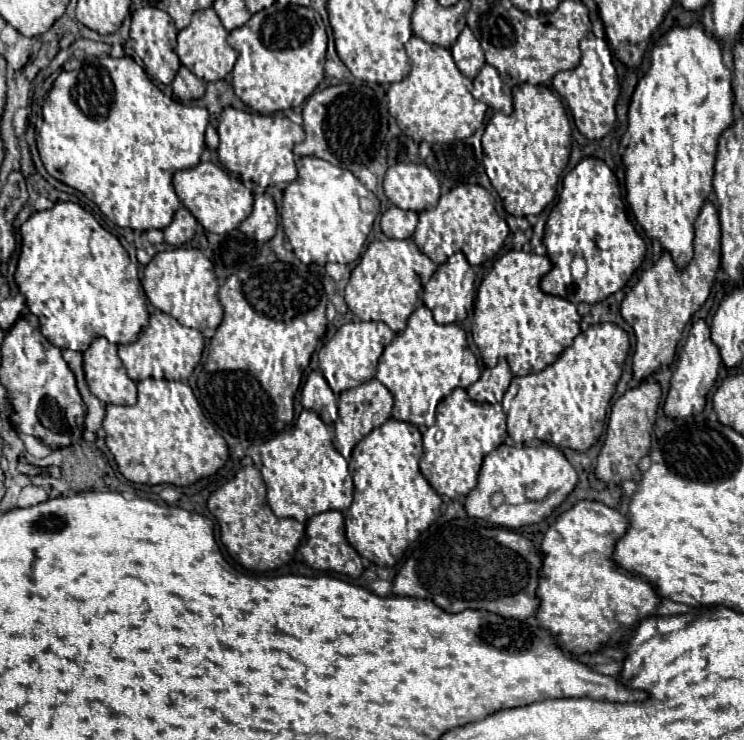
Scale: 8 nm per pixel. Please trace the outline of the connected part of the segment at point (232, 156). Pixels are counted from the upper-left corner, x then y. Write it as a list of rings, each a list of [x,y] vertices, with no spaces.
[[[226,107],[218,123],[218,159],[220,163],[240,175],[246,181],[254,181],[260,187],[268,185],[286,185],[296,177],[296,163],[292,147],[304,139],[304,129],[292,123],[284,115],[260,115],[246,113],[234,107]]]

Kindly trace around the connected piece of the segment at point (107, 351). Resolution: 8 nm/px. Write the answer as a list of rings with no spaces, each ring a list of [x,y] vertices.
[[[98,337],[84,351],[84,373],[90,391],[102,403],[134,405],[136,383],[126,375],[126,369],[116,353],[116,345]]]

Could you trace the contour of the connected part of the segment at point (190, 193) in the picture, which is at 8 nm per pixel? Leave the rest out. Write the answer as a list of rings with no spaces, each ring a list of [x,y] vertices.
[[[198,163],[196,167],[178,171],[174,173],[172,183],[184,207],[190,209],[196,221],[210,233],[228,233],[236,229],[250,215],[254,203],[252,191],[248,191],[238,177],[234,177],[232,173],[214,163]]]

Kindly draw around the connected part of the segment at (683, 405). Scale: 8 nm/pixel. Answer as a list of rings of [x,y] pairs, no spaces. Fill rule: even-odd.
[[[698,319],[692,323],[692,329],[688,333],[686,345],[682,347],[680,355],[678,355],[678,367],[672,375],[670,381],[670,391],[664,403],[664,411],[668,417],[672,419],[684,419],[690,415],[698,415],[704,405],[706,405],[706,395],[712,389],[716,377],[718,377],[718,367],[720,367],[722,359],[720,359],[720,351],[718,347],[712,343],[710,339],[710,327],[704,319]]]

